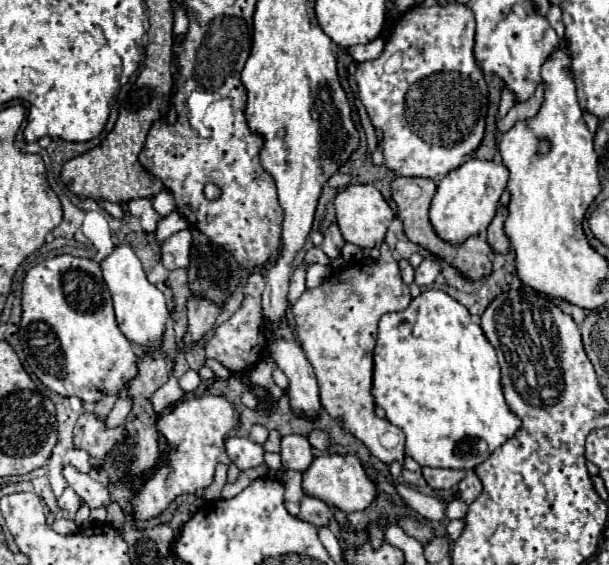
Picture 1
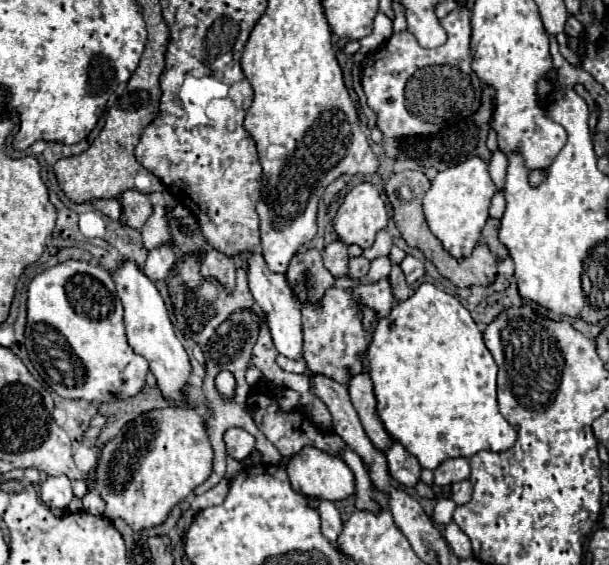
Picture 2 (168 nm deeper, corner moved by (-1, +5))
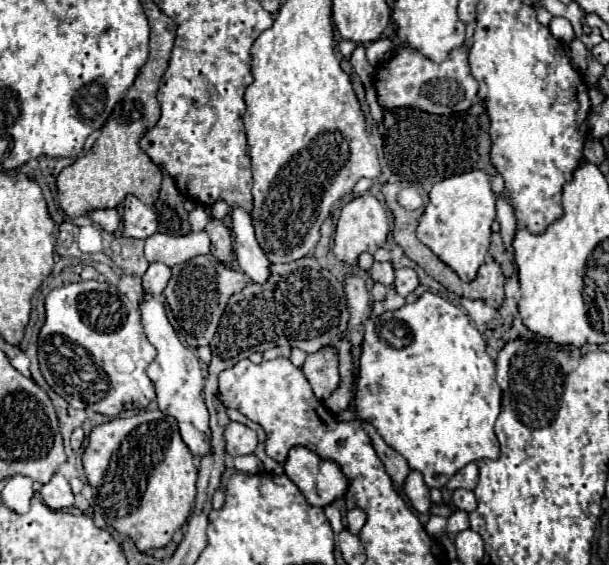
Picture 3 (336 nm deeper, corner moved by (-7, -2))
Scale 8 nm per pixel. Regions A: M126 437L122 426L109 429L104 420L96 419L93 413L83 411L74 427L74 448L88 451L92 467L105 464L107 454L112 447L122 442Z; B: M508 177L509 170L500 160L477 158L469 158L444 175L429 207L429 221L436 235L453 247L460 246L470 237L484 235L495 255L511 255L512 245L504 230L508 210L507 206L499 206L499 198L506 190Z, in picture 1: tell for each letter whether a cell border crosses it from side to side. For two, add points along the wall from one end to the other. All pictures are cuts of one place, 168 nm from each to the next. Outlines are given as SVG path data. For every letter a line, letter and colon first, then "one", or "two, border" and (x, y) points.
A: one
B: two, border (498, 205), (485, 229), (484, 235)

